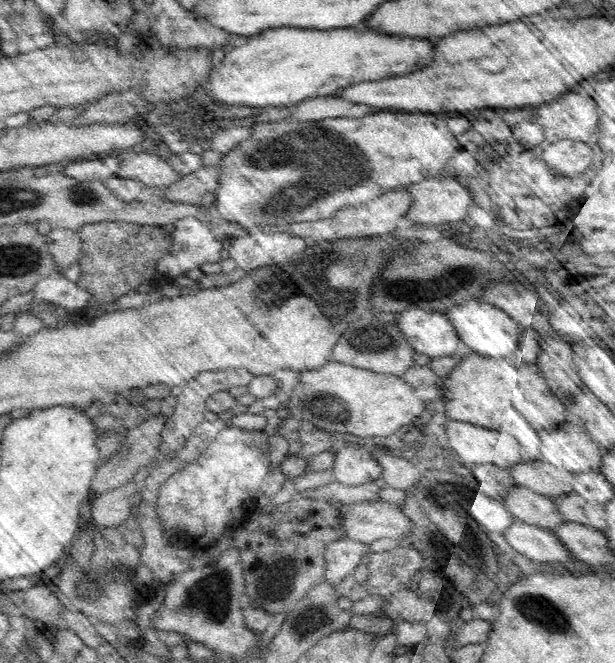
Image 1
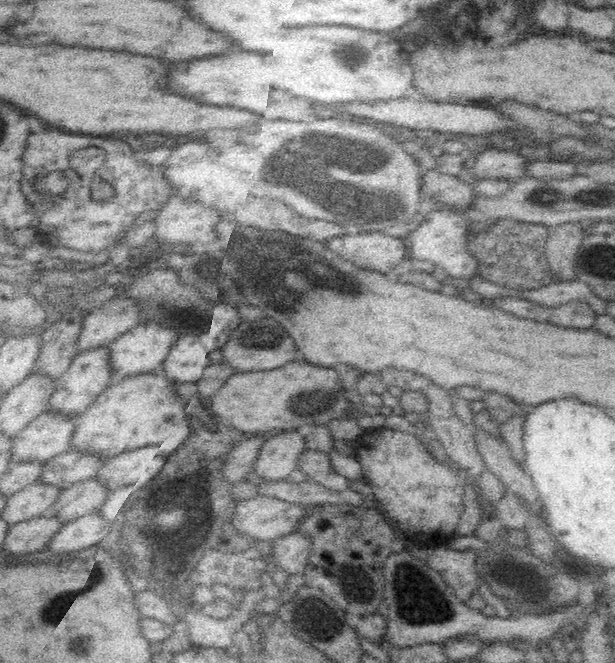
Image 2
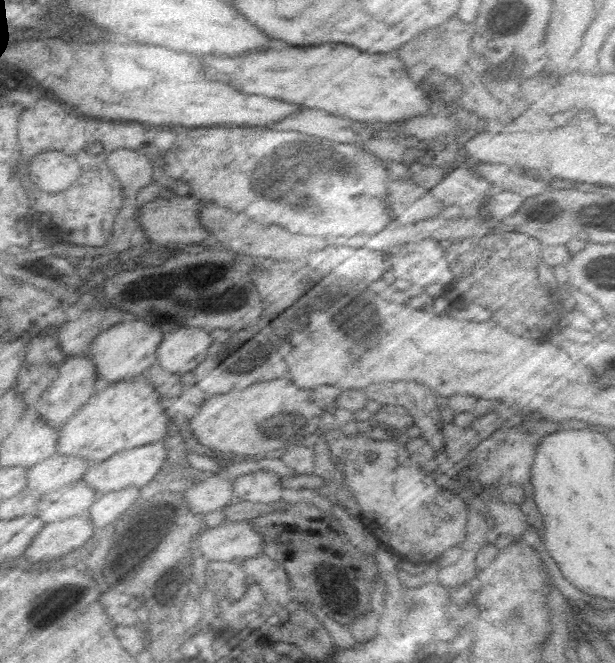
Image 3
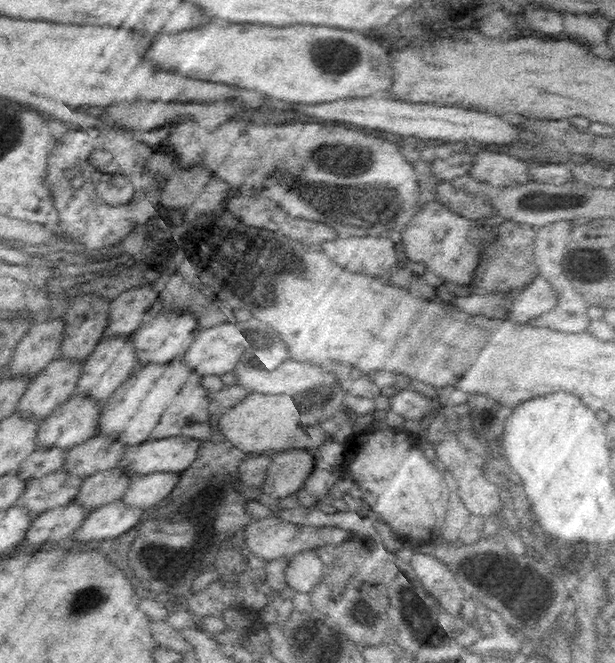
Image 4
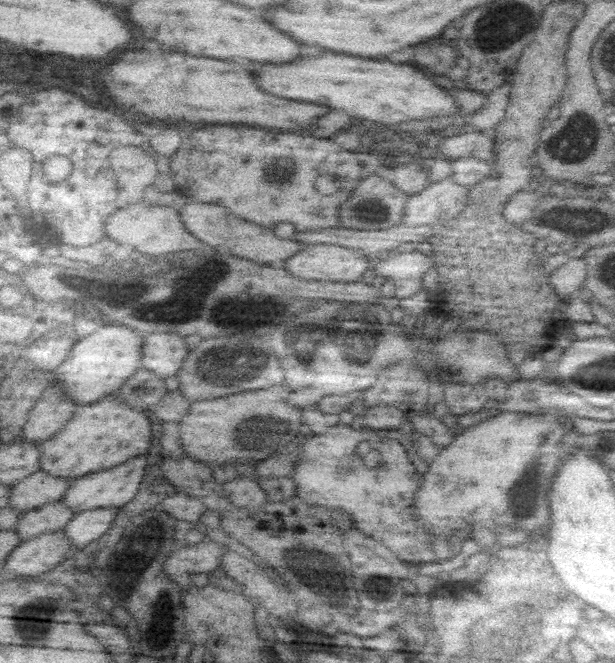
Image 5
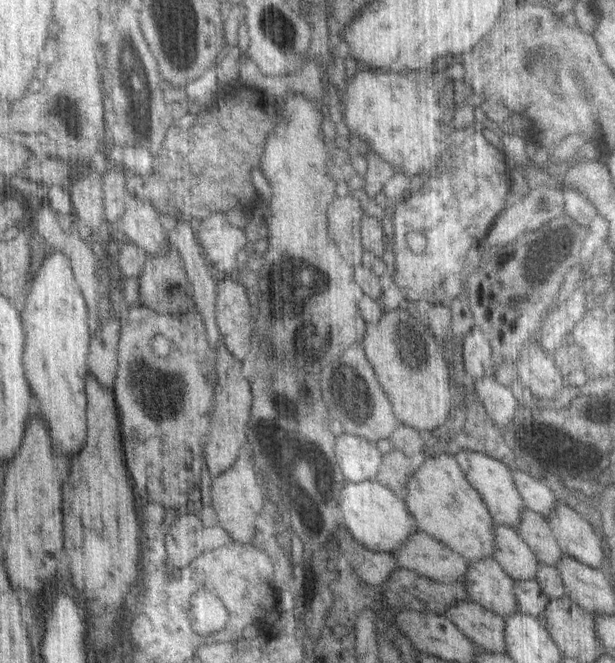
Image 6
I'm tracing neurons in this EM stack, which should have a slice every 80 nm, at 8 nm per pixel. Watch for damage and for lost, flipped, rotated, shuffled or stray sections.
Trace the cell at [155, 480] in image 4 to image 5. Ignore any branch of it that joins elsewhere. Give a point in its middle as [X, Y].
[85, 527]

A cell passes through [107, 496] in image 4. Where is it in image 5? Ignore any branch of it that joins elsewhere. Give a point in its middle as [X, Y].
[52, 517]

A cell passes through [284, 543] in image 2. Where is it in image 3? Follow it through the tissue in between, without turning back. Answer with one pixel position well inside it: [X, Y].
[268, 574]

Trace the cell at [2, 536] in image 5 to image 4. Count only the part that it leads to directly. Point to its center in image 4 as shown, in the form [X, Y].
[46, 531]

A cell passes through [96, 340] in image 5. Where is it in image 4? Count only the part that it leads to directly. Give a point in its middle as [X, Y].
[165, 341]

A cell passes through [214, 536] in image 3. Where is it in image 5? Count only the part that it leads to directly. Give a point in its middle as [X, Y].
[203, 559]

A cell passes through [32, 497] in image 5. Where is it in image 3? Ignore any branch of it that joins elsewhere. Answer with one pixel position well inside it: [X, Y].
[55, 472]

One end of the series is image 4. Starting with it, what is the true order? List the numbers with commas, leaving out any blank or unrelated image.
4, 2, 1, 3, 6, 5

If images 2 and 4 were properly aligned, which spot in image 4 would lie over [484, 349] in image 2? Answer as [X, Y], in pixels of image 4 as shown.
[470, 352]

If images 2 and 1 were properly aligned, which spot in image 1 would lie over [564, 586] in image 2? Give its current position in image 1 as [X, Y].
[62, 586]

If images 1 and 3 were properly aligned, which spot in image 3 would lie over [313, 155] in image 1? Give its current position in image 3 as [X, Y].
[307, 169]

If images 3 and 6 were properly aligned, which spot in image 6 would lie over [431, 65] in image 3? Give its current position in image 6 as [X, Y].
[20, 271]

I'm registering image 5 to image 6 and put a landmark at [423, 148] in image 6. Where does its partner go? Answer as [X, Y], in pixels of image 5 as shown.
[461, 485]

